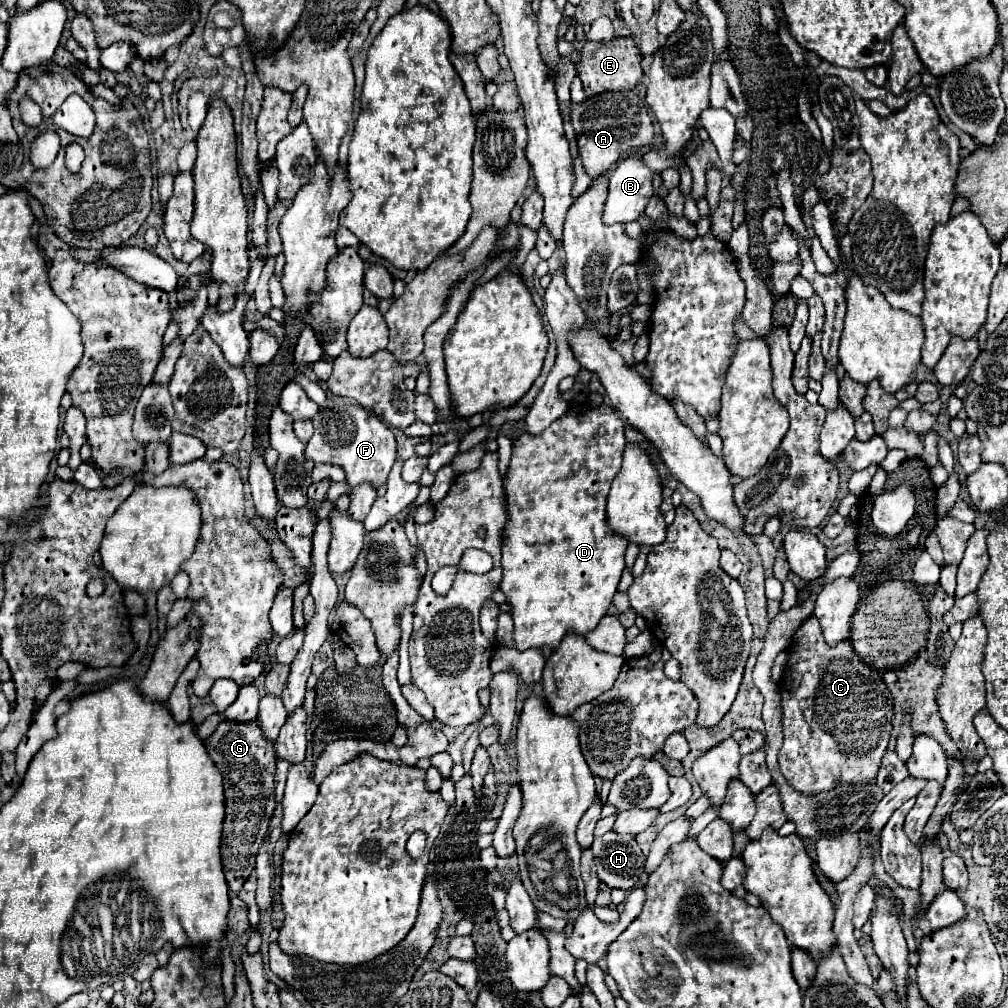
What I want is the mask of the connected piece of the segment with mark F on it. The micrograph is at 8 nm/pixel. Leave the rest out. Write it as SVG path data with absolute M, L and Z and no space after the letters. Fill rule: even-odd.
M344 401L320 407L320 413L312 421L314 435L306 447L308 459L312 459L314 463L340 465L350 487L360 483L372 483L374 487L378 487L386 483L388 473L396 461L396 439L392 429L382 419L378 419L372 411L362 409L360 405L350 405L348 401Z

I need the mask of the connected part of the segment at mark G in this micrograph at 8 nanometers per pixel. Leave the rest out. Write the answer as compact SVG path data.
M224 721L218 725L216 733L204 743L210 759L224 775L226 819L222 831L222 863L230 891L238 893L244 881L254 871L256 851L264 839L264 831L268 831L272 813L276 809L274 801L276 755L272 743L264 743L258 723Z

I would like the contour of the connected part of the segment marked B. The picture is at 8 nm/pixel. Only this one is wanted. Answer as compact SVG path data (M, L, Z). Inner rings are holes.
M632 153L622 159L610 175L610 195L604 205L604 223L614 225L636 221L654 195L654 177L656 171L644 163L640 153Z

